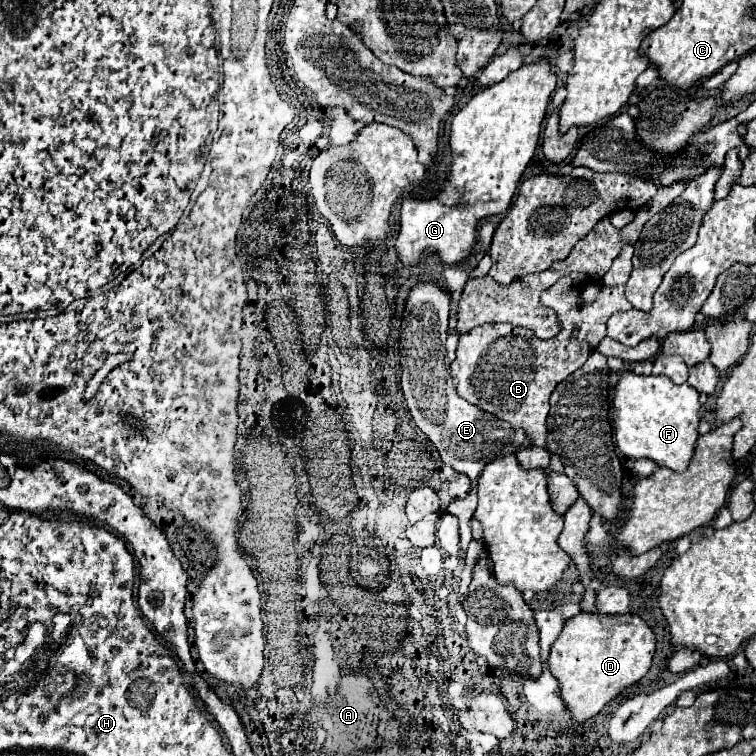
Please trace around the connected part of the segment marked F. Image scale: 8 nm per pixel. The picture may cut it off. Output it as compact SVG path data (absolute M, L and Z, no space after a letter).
M632 370L622 372L620 382L614 388L614 442L618 450L626 458L650 458L658 466L682 472L690 464L690 458L694 454L694 446L698 440L698 424L700 424L700 402L698 402L698 392L688 386L688 384L674 384L670 378L662 376L638 376Z

